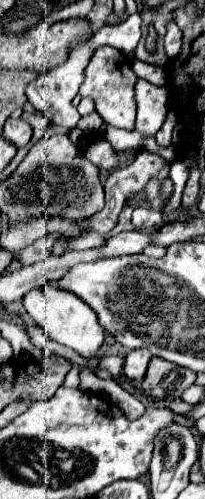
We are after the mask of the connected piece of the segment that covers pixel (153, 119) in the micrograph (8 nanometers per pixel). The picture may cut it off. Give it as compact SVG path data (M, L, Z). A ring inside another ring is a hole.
M137 78L135 82L137 100L137 130L143 136L155 136L163 126L169 110L169 90L165 86L153 86L151 82Z

